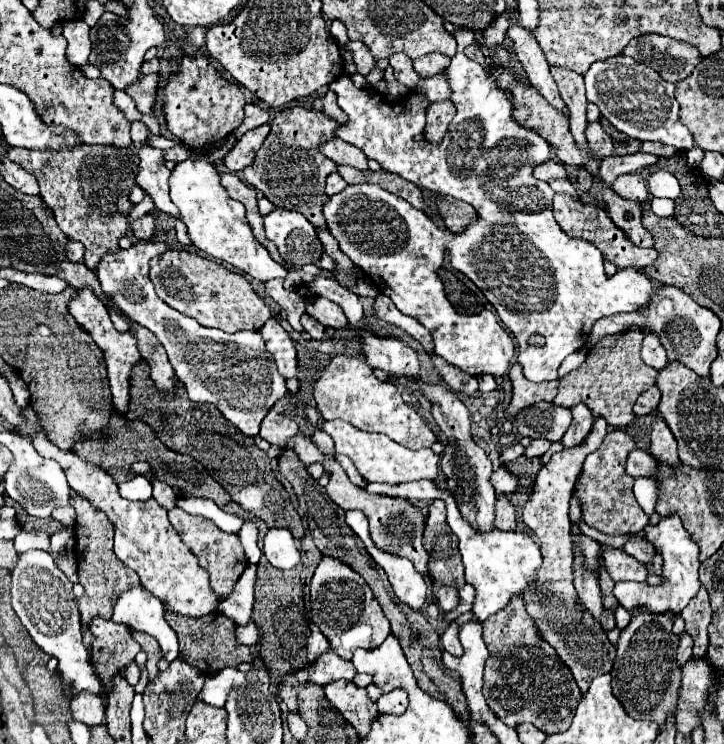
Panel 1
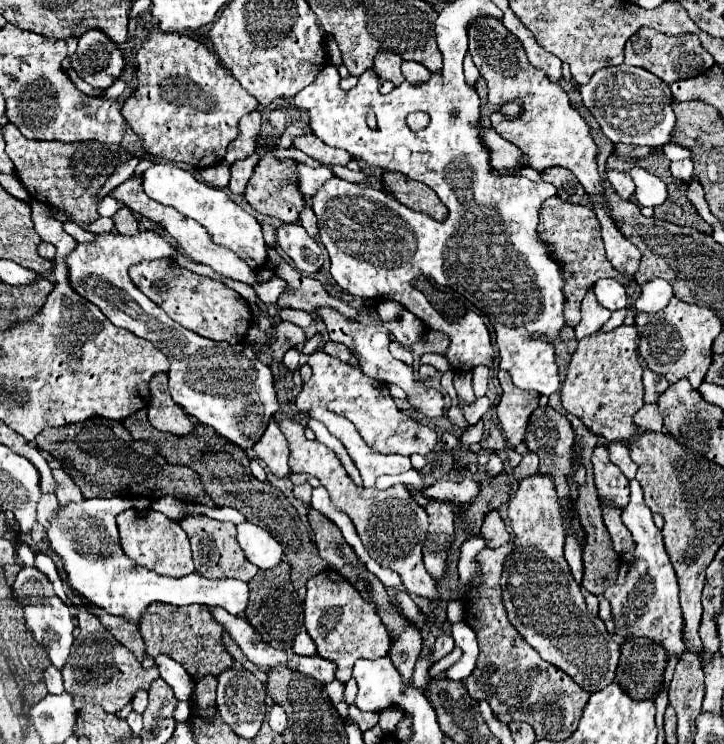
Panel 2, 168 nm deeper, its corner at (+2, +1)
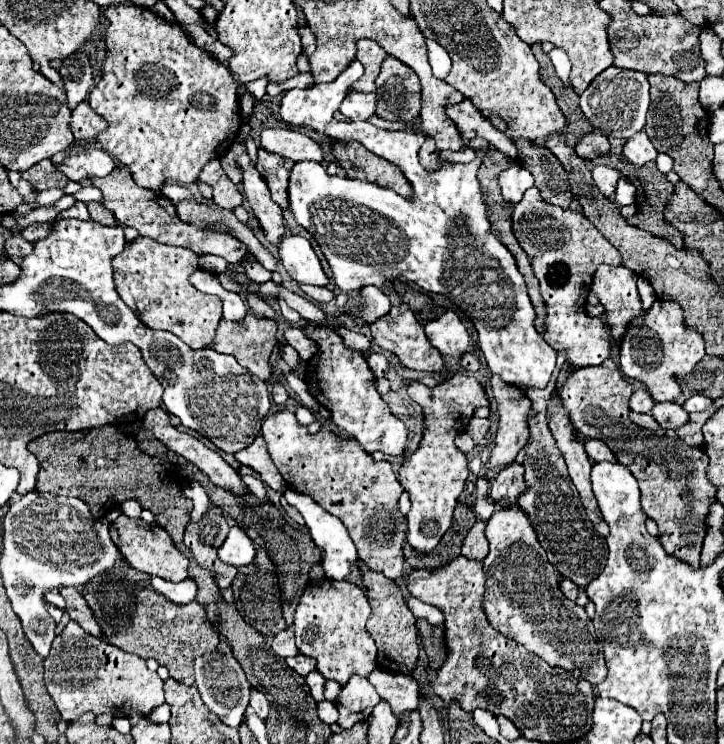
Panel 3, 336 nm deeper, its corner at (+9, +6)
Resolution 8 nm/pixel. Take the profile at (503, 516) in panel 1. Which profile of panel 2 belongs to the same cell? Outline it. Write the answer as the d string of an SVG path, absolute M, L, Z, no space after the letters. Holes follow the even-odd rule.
M492 510L484 518L484 524L480 528L480 534L486 540L486 546L488 548L498 548L498 546L510 542L510 534L506 532L506 524L504 524L504 520L500 518L500 514L496 510Z

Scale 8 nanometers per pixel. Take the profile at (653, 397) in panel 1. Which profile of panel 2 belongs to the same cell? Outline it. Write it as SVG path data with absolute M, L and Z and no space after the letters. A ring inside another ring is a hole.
M644 404L644 406L636 412L634 422L636 422L636 426L640 426L640 428L644 428L644 430L652 430L652 432L660 432L660 430L664 428L662 416L660 416L656 404Z

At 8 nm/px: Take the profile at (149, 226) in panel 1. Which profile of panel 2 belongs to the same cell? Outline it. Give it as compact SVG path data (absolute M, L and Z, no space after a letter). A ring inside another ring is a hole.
M120 208L120 210L112 216L112 220L114 220L114 226L116 226L116 230L118 230L120 234L138 234L138 222L136 222L136 218L132 216L130 210Z

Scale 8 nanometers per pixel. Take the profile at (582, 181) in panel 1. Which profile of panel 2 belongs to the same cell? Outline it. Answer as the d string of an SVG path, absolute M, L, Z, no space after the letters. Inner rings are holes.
M546 168L540 172L542 180L550 182L556 186L556 196L564 202L572 202L572 204L580 204L582 196L584 196L584 188L582 184L578 184L576 176L566 170L566 168Z

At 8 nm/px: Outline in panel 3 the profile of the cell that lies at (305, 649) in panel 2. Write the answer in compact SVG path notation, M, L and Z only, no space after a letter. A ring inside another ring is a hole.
M287 627L287 629L279 631L279 633L273 637L271 649L273 649L279 657L295 657L295 655L299 655L299 649L295 647L295 635L293 635L293 629Z

